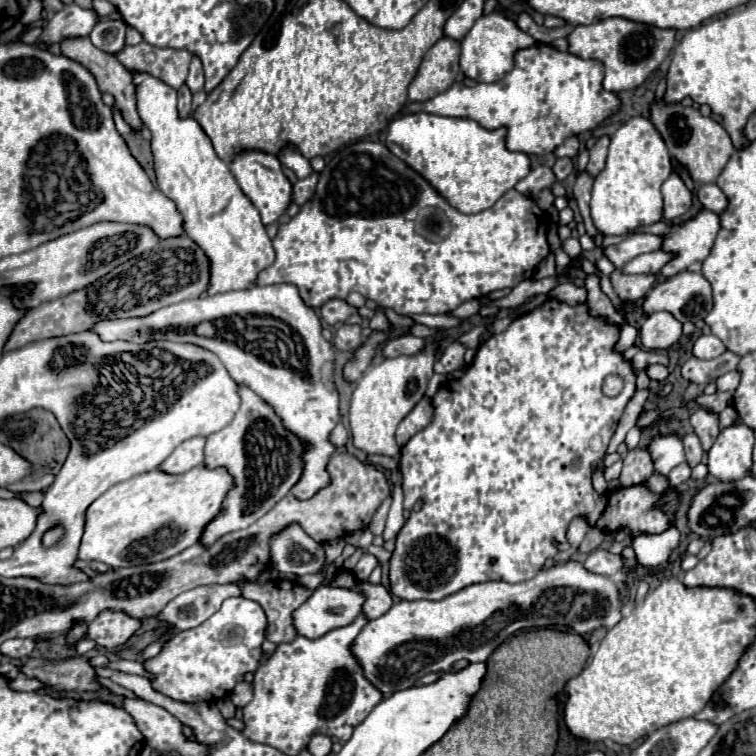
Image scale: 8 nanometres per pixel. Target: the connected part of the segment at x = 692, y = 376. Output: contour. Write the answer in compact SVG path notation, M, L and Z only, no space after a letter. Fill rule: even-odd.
M731 351L715 357L715 359L697 359L697 357L691 357L685 361L683 365L683 377L691 383L703 383L707 385L709 381L715 381L717 377L737 369L739 365L739 357Z

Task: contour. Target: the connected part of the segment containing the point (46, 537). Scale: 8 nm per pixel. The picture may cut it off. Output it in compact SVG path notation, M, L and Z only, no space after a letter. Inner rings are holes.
M53 525L51 529L47 529L47 531L43 533L41 543L43 543L43 547L53 547L53 545L57 545L57 543L63 539L63 535L65 535L63 525Z

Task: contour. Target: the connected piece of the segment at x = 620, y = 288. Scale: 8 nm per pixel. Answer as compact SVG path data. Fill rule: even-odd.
M615 269L609 277L611 277L615 293L621 299L633 299L633 301L645 297L645 293L657 281L657 275L623 275L619 269Z

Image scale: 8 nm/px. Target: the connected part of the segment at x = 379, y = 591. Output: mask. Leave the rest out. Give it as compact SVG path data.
M363 583L359 585L367 597L365 605L363 605L363 613L369 619L381 617L383 613L387 613L387 609L393 605L393 599L389 595L389 591L383 585L371 585L371 583Z

